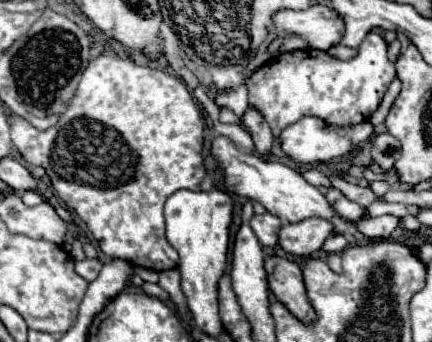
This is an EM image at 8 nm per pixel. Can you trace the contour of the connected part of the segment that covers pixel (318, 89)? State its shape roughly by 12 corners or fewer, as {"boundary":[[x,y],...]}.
{"boundary":[[370,31],[350,61],[282,53],[250,77],[274,137],[312,115],[366,121],[396,77]]}

